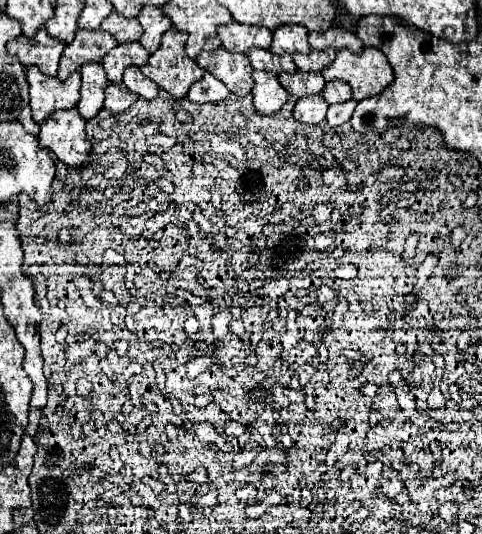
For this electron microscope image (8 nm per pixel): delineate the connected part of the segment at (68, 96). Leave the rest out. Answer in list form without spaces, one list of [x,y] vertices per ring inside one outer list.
[[[28,69],[26,79],[30,85],[30,109],[38,125],[58,109],[72,109],[80,99],[80,73],[72,73],[66,81],[48,77],[40,69]]]

